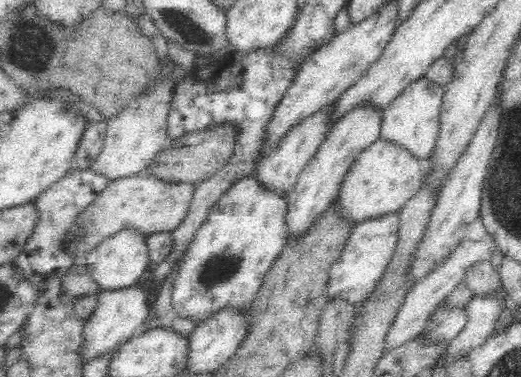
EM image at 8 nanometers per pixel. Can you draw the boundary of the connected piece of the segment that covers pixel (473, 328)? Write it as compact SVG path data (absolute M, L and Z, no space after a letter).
M505 293L494 298L473 296L471 301L464 306L469 314L469 323L463 332L452 339L448 355L458 359L465 356L463 353L467 353L468 350L480 346L488 340L488 337L492 335L499 311L505 305L504 296Z

